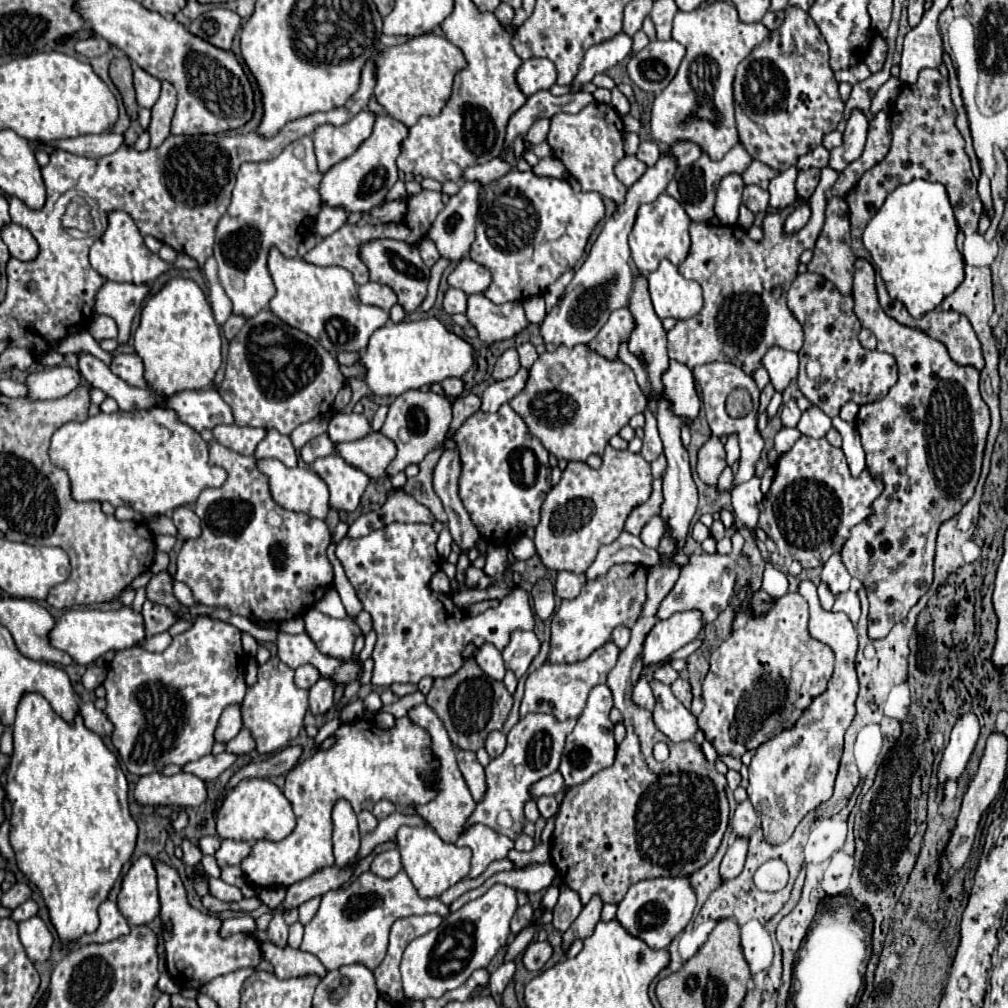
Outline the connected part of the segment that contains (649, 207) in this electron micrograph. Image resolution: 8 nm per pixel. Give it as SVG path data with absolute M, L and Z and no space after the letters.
M661 193L653 203L641 205L637 211L637 219L633 225L633 231L629 235L629 247L631 247L631 259L635 261L637 269L643 275L649 275L659 267L663 259L671 261L673 265L679 265L685 261L689 253L689 215L685 209L667 193Z

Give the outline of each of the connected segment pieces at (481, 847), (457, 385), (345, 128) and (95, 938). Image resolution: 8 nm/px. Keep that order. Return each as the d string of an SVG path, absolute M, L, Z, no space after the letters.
M487 825L469 827L469 831L459 835L459 839L455 843L457 845L467 845L473 851L471 873L469 873L471 879L479 877L491 861L505 859L507 853L511 851L511 839L493 831Z
M457 377L443 379L443 381L441 381L441 387L445 389L445 393L455 395L455 397L459 397L459 395L463 393L463 381L461 381L461 379L457 379Z
M361 111L341 127L335 125L317 127L313 133L313 143L315 143L319 171L325 173L335 163L353 155L357 147L371 135L375 119L377 117L373 113Z
M105 899L101 905L99 905L99 927L95 933L87 933L87 935L81 935L77 939L77 945L87 945L87 943L107 943L107 941L113 941L121 935L127 935L131 929L125 921L125 917L121 915L119 907L115 901L109 901Z

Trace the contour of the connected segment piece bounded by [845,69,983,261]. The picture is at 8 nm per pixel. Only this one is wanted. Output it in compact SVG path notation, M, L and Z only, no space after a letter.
M923 69L919 73L919 79L915 85L903 85L901 93L893 105L891 117L891 149L887 157L863 173L863 177L857 183L857 189L853 195L849 195L845 201L849 205L851 215L851 239L853 239L853 253L859 259L871 261L869 251L863 247L861 235L863 227L871 221L875 211L885 203L887 195L913 179L927 179L927 181L939 181L945 185L949 201L955 209L955 217L959 227L965 235L971 235L977 231L979 217L983 213L983 203L977 195L977 179L971 173L969 157L963 149L963 137L955 127L955 107L951 103L949 93L949 81L937 71L937 69Z

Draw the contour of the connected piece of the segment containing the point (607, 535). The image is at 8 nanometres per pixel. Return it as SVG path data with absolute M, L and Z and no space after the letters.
M607 447L603 453L603 465L599 469L589 469L585 463L569 463L561 475L561 481L547 493L545 503L541 507L541 521L535 531L535 547L545 567L555 571L573 571L585 573L585 569L593 563L599 547L613 543L623 531L627 515L639 505L645 503L651 495L651 467L649 463L631 451L617 451Z

